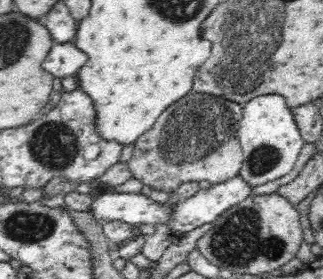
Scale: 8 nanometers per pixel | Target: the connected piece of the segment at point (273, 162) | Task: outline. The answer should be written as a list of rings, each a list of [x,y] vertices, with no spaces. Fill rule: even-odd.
[[[257,96],[243,104],[243,115],[238,121],[236,138],[243,150],[240,177],[250,188],[278,180],[294,168],[300,149],[304,146],[291,109],[282,96]]]

